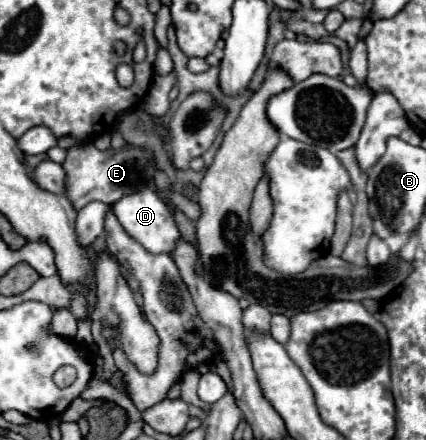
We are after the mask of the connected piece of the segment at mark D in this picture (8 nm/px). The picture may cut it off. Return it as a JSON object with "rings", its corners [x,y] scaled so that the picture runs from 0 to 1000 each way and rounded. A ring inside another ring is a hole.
{"rings":[[[347,427],[329,432],[329,436],[315,436],[305,445],[291,445],[282,450],[268,468],[263,468],[277,505],[291,514],[291,523],[319,545],[329,550],[347,573],[362,573],[362,577],[376,577],[376,573],[399,573],[423,536],[418,527],[418,514],[404,495],[404,482],[399,473],[376,455],[376,445]]]}

